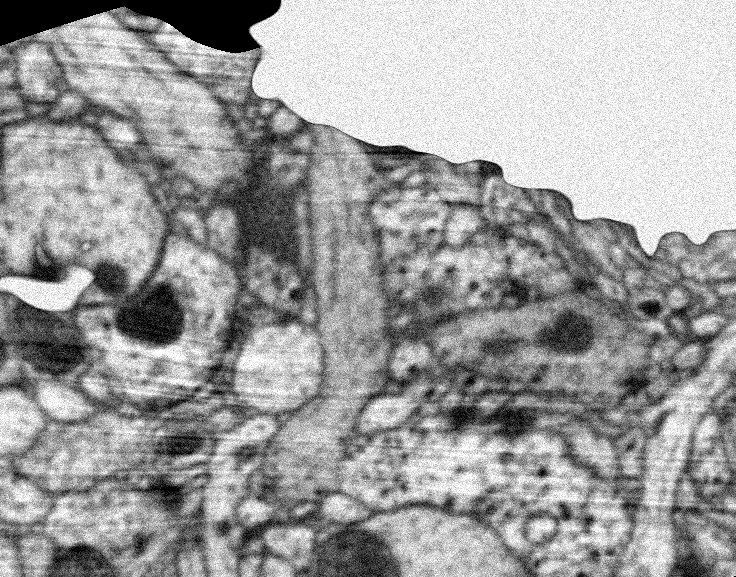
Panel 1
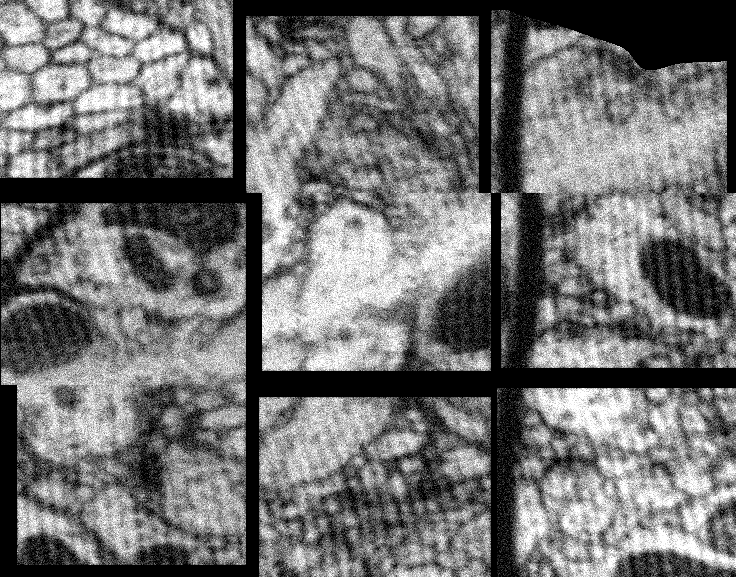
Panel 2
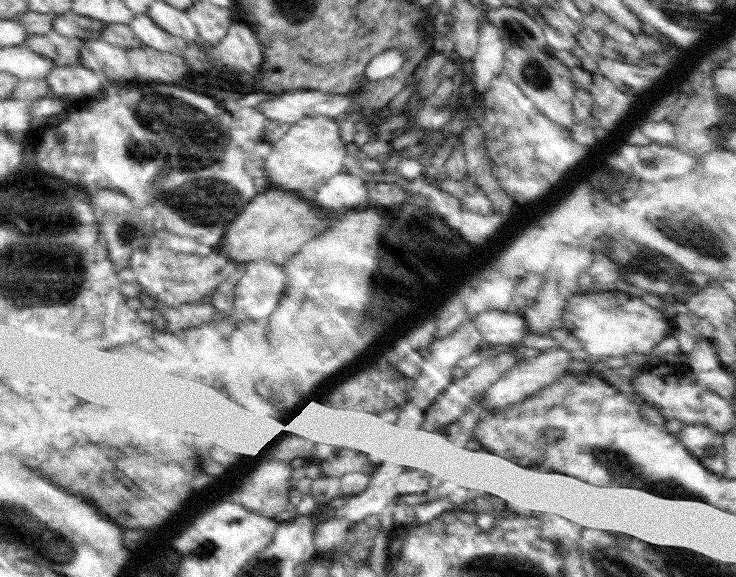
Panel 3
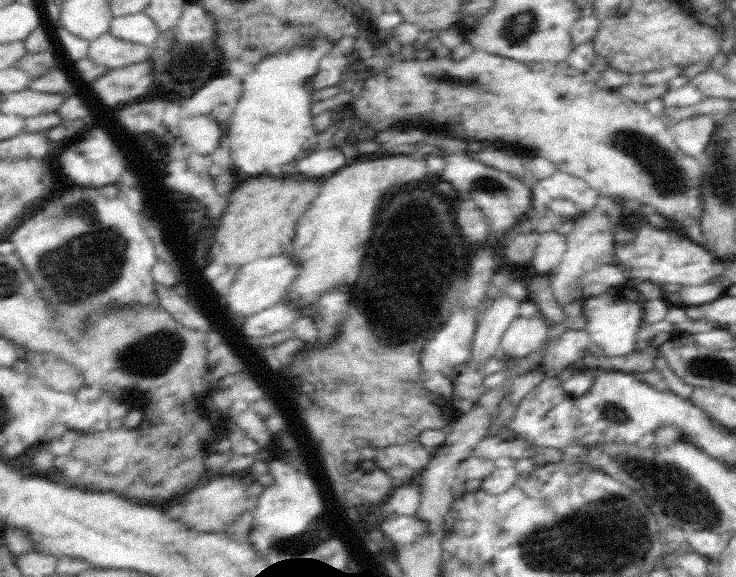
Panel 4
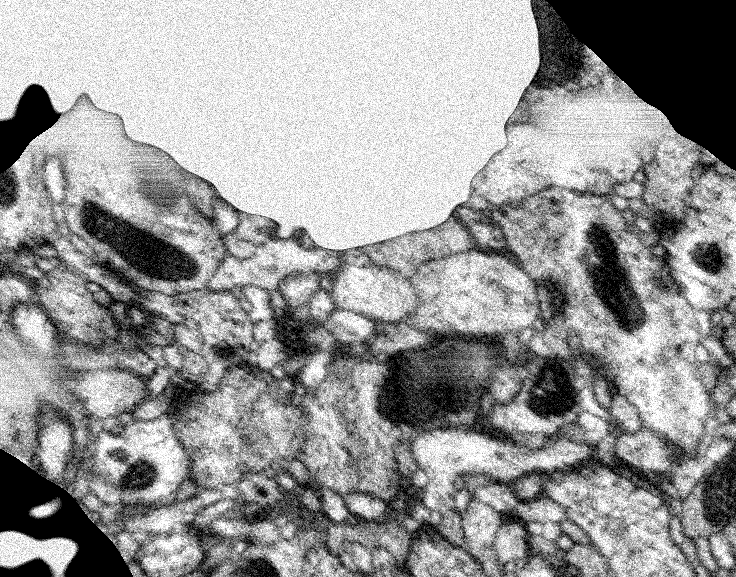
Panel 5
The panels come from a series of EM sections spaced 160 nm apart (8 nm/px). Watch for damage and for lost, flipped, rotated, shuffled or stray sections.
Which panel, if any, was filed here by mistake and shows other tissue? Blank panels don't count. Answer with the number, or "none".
1

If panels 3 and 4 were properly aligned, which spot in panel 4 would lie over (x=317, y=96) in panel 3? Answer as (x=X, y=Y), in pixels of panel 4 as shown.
(x=266, y=79)

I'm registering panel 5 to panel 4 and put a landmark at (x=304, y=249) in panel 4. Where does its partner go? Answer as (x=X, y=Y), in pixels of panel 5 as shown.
(x=393, y=291)

